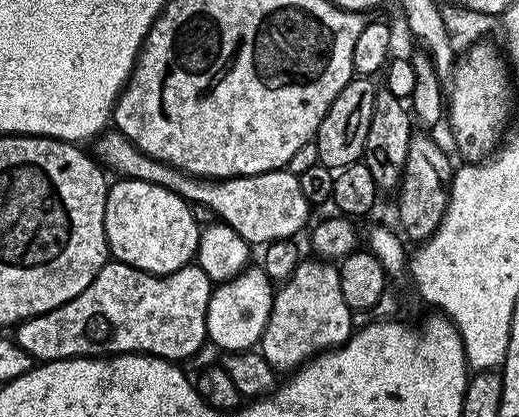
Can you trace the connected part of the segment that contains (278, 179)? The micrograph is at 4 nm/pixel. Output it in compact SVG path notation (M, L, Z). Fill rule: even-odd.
M114 128L98 135L93 145L98 161L108 171L116 170L119 173L116 175L123 178L136 178L142 182L157 184L181 196L188 204L206 204L208 208L213 208L218 221L233 228L233 232L237 232L237 236L241 236L246 242L266 244L286 238L294 239L295 233L303 225L308 225L307 217L313 210L312 203L308 202L305 192L301 192L299 175L286 168L240 178L197 178L194 174L184 174L168 162L150 158L144 150L138 150L125 135Z

